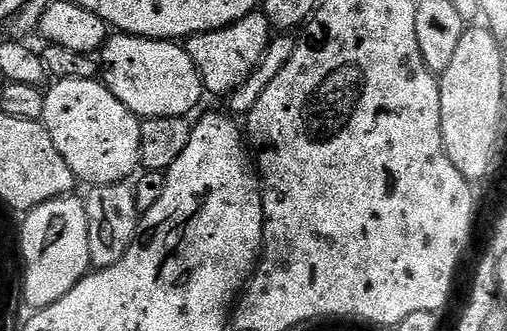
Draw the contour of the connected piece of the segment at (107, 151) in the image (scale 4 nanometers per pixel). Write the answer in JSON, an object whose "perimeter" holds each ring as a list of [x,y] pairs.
{"perimeter":[[[65,79],[52,86],[45,93],[41,124],[53,139],[53,147],[61,151],[61,159],[69,163],[69,171],[80,182],[88,181],[86,184],[91,187],[127,181],[140,168],[140,118],[129,112],[102,80]]]}

